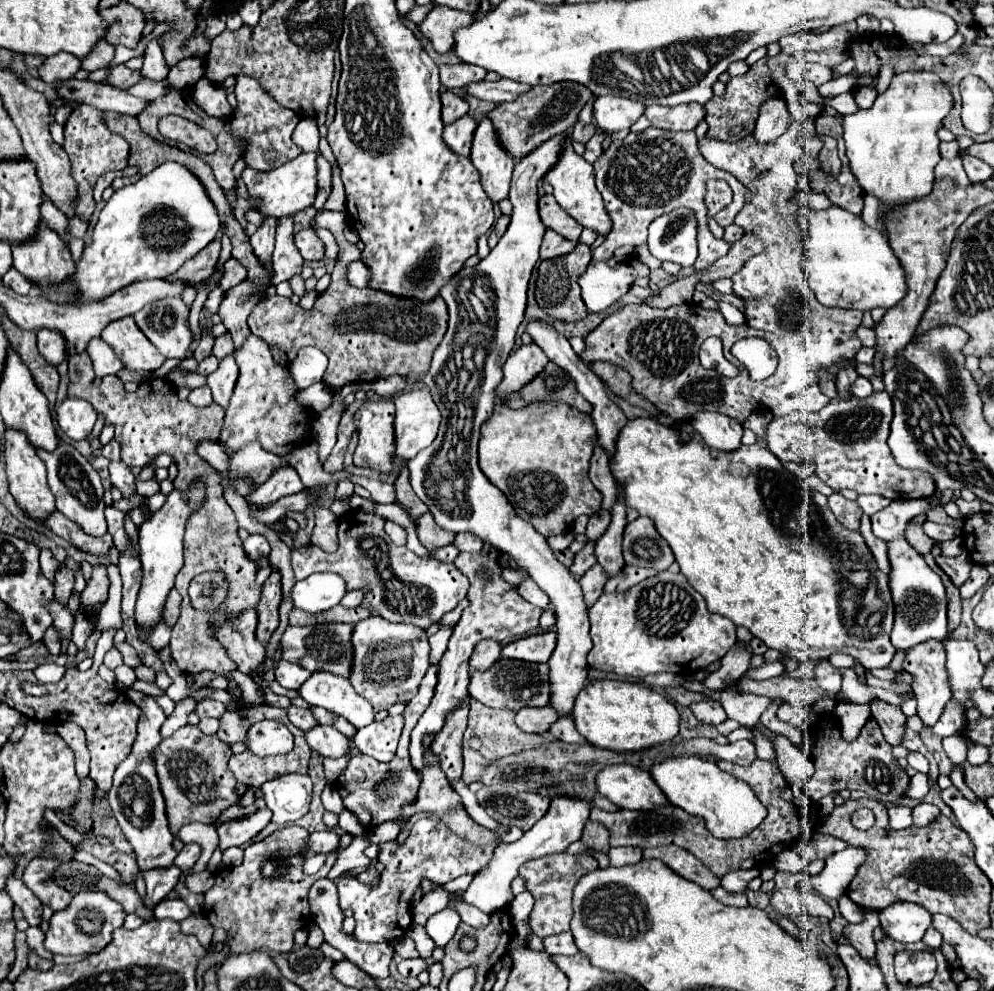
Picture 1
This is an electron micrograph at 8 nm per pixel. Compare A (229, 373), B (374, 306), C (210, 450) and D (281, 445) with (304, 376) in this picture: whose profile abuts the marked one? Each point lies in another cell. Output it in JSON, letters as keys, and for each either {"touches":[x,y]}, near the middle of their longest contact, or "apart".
{"A":"apart","B":{"touches":[320,350]},"C":"apart","D":{"touches":[291,378]}}

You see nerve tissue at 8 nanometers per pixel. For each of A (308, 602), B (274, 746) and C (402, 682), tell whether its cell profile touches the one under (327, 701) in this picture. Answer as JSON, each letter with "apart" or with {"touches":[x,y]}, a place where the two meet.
{"A":"apart","B":"apart","C":{"touches":[361,695]}}

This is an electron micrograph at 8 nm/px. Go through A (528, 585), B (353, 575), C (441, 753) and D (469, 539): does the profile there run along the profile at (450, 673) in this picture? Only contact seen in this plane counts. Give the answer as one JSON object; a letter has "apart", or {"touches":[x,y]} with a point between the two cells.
{"A":{"touches":[527,600]},"B":{"touches":[465,575]},"C":{"touches":[448,715]},"D":{"touches":[472,551]}}

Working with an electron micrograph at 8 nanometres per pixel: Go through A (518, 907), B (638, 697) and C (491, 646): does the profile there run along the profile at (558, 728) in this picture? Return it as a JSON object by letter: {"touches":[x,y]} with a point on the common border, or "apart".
{"A":"apart","B":{"touches":[577,730]},"C":"apart"}

